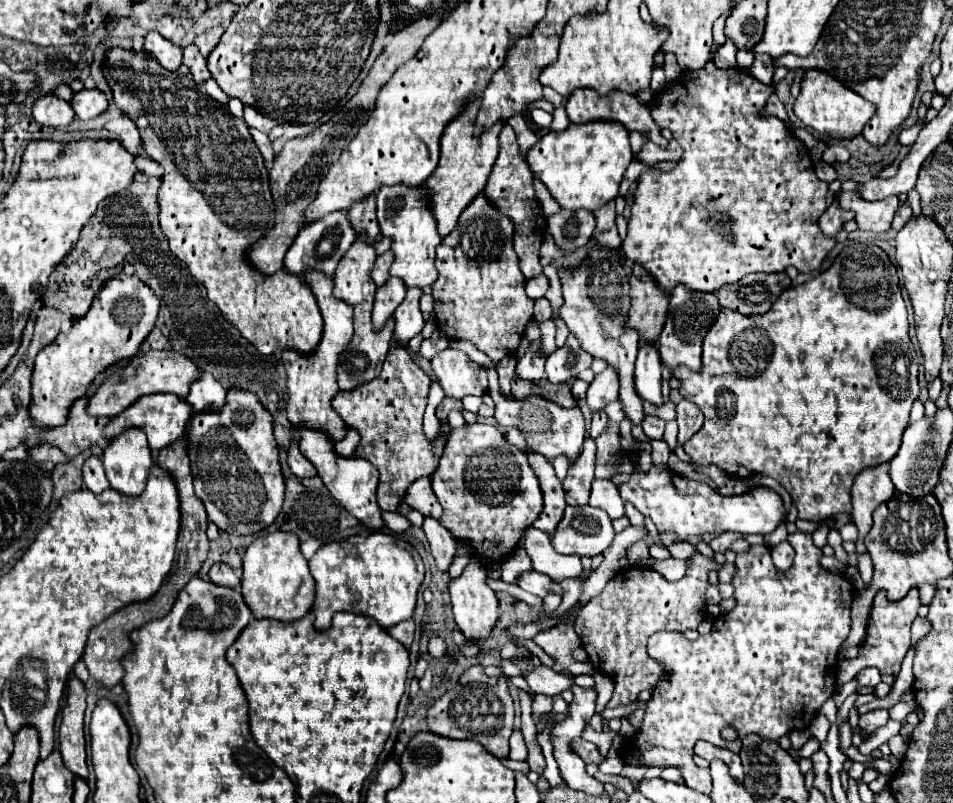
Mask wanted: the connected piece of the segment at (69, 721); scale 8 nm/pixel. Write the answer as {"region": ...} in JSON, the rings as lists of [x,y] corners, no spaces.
{"region":[[[71,675],[67,689],[67,705],[63,707],[63,721],[59,727],[59,751],[63,763],[77,777],[87,779],[89,769],[85,763],[85,737],[83,737],[83,713],[85,713],[85,687]]]}

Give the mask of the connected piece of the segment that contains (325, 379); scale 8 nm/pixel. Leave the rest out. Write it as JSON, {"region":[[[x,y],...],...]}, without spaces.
{"region":[[[311,271],[305,275],[305,283],[311,287],[317,305],[321,309],[325,329],[323,329],[323,339],[315,353],[311,357],[299,355],[297,351],[283,351],[281,361],[287,371],[287,417],[289,421],[297,427],[303,425],[305,429],[319,429],[331,437],[333,443],[341,441],[347,433],[347,427],[339,419],[339,415],[333,411],[331,401],[335,397],[337,389],[337,357],[339,353],[349,345],[353,337],[353,309],[345,301],[335,301],[333,297],[333,281],[325,277],[323,273]]]}

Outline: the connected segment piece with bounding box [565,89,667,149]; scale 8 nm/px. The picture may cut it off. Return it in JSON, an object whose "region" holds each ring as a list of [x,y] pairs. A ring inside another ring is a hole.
{"region":[[[577,89],[571,99],[567,99],[565,103],[567,107],[567,115],[573,123],[589,123],[589,121],[617,121],[621,123],[627,131],[639,131],[643,135],[649,137],[649,141],[653,141],[655,145],[659,145],[661,149],[667,149],[667,139],[661,135],[659,125],[655,123],[655,119],[651,117],[651,111],[647,109],[647,105],[643,105],[637,97],[629,97],[623,91],[611,91],[607,97],[599,97],[593,89]]]}

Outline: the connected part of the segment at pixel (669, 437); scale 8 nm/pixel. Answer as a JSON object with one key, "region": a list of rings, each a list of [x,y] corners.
{"region":[[[667,421],[667,427],[665,427],[665,443],[669,445],[669,451],[675,453],[675,443],[677,443],[677,423],[675,421]]]}

